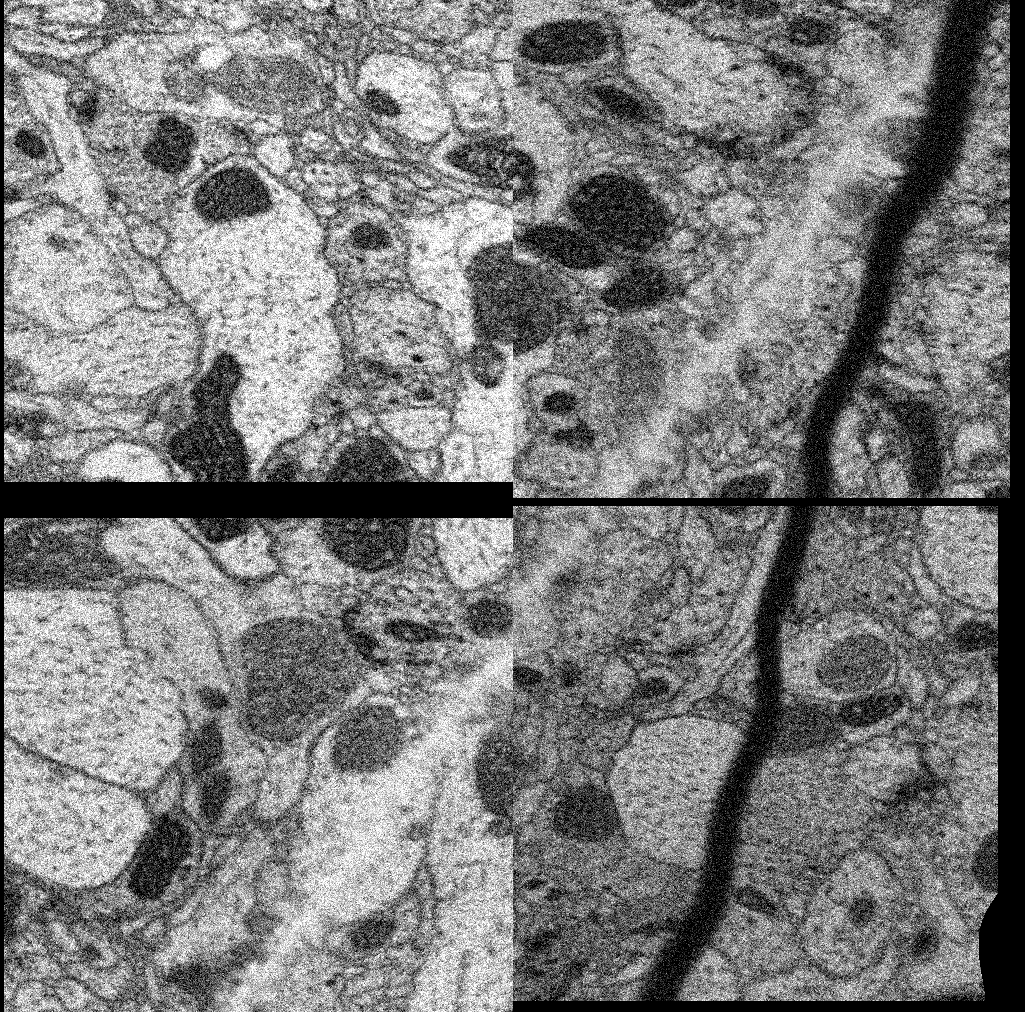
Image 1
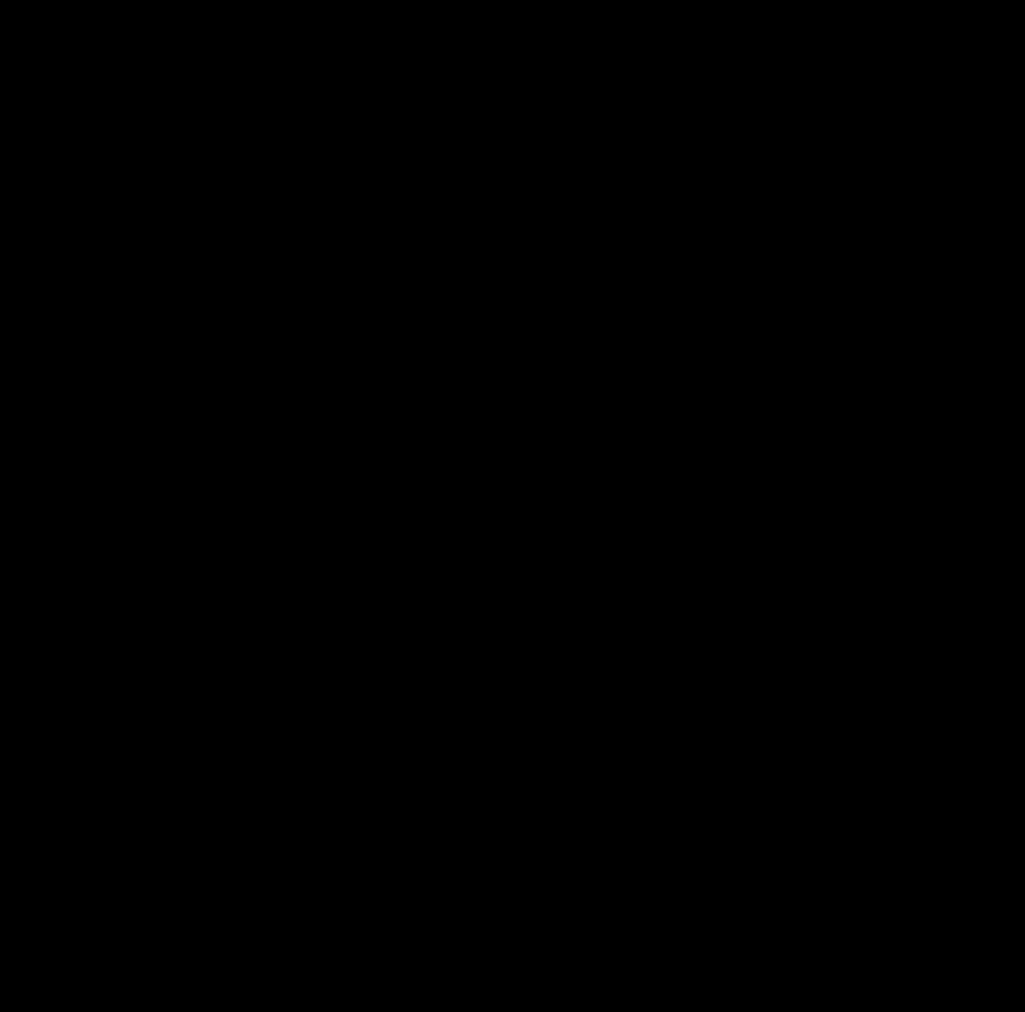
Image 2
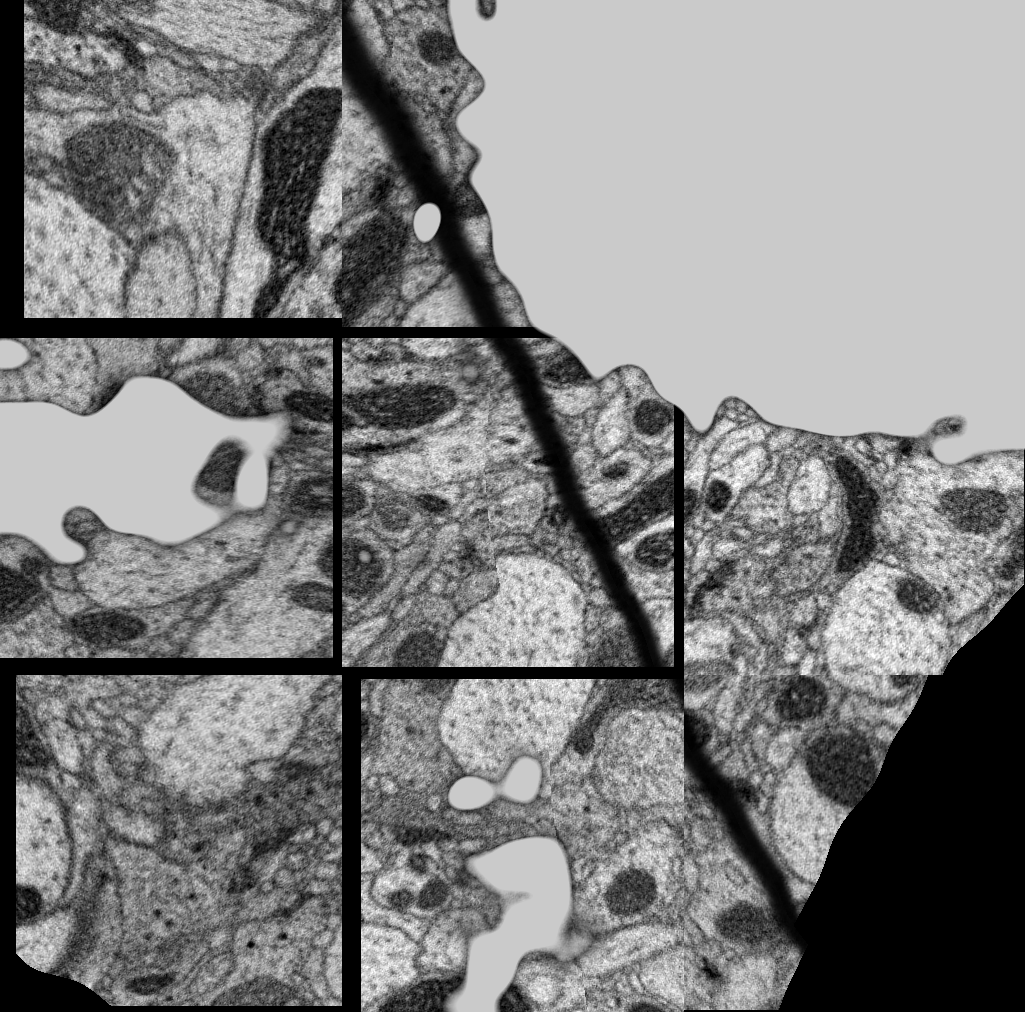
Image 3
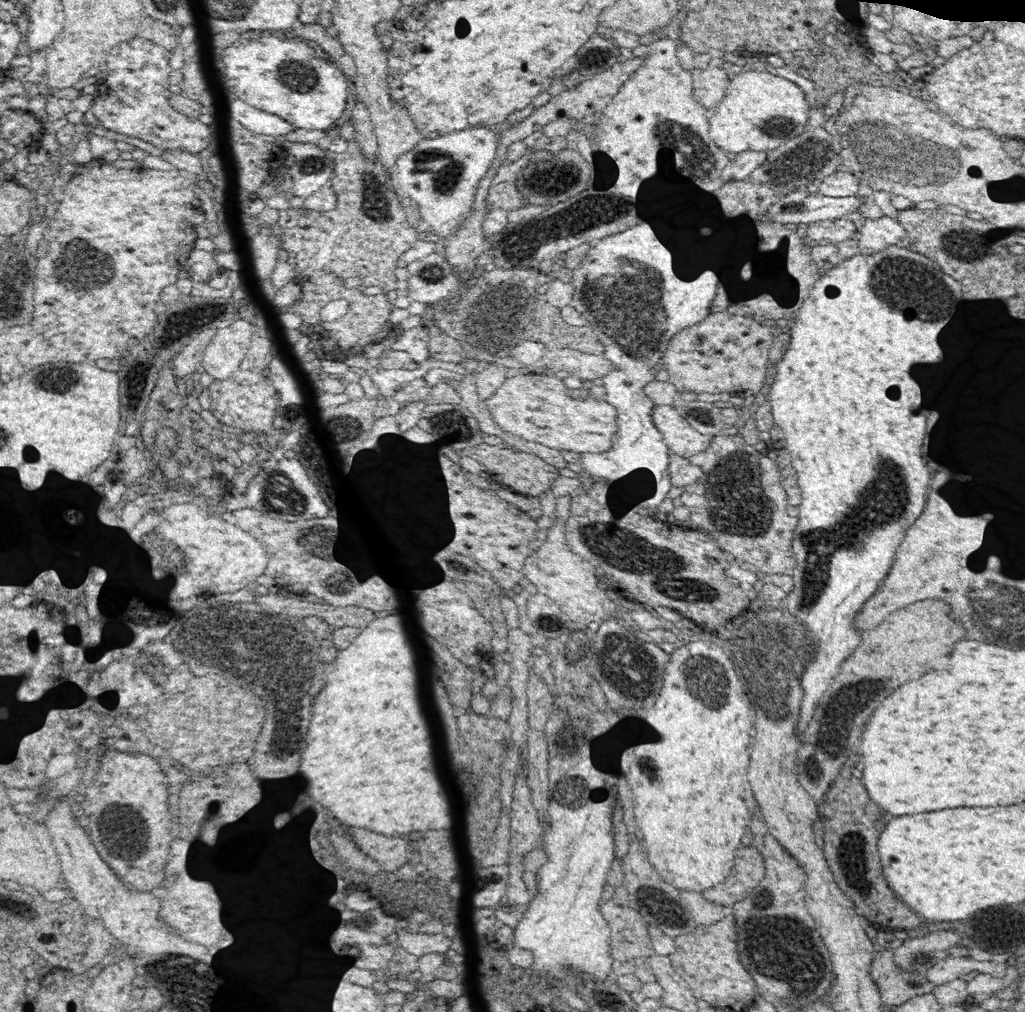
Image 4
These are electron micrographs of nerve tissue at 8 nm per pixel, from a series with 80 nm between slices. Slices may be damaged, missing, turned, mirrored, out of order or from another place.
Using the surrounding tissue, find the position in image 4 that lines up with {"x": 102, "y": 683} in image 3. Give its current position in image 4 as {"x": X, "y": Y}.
{"x": 661, "y": 964}

